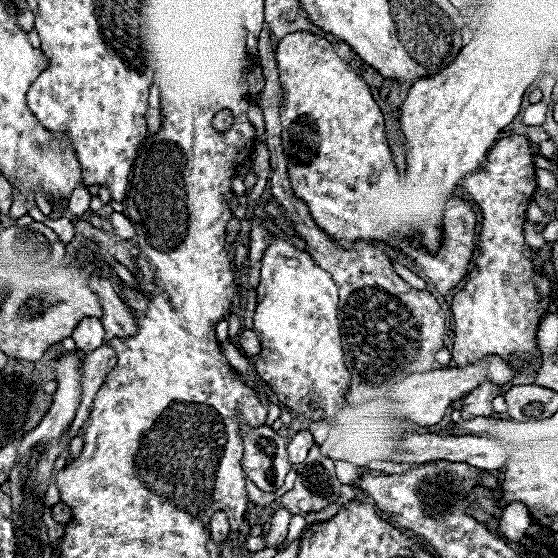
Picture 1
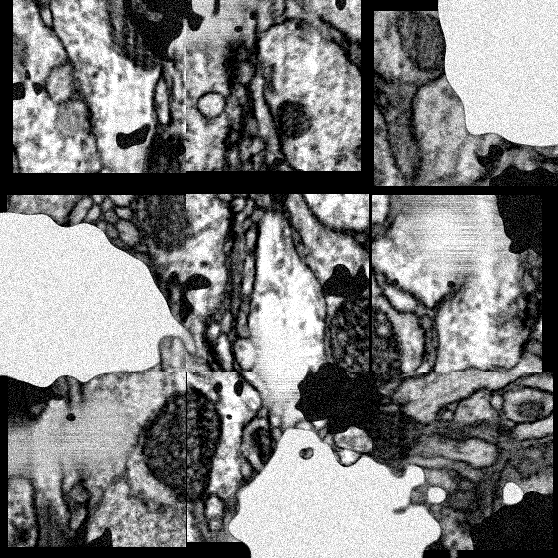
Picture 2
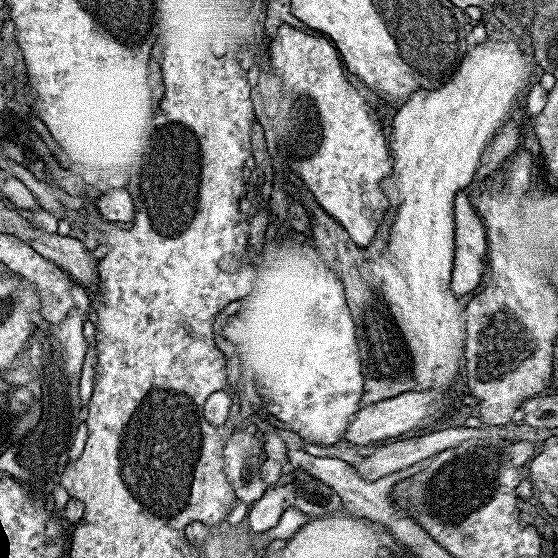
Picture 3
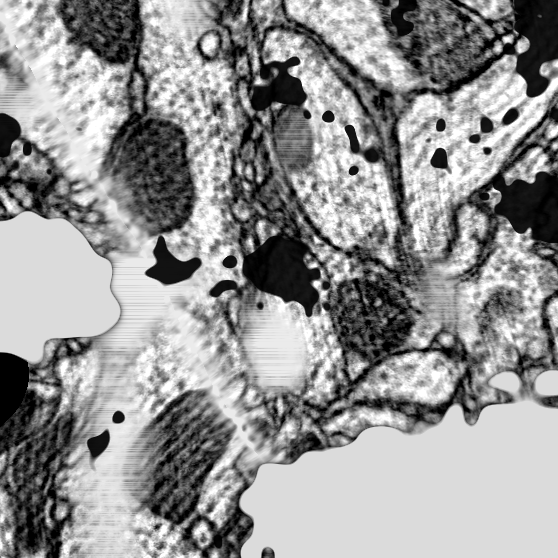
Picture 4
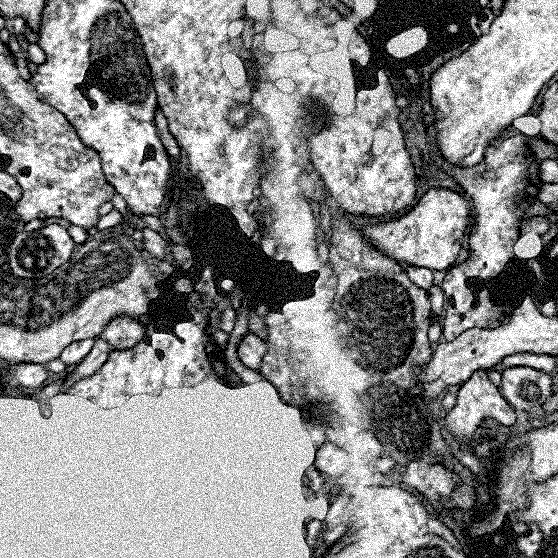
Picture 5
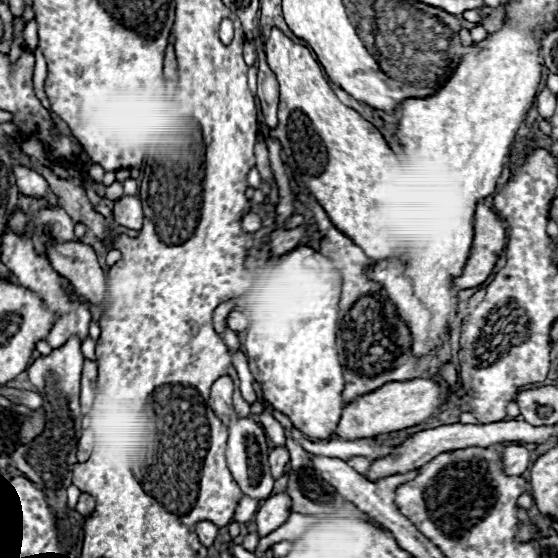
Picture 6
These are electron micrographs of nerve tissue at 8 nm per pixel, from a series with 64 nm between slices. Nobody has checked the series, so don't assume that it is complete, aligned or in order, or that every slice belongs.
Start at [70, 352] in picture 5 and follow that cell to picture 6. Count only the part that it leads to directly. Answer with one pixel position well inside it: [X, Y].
[73, 318]

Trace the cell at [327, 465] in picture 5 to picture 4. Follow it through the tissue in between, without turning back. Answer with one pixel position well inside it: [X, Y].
[291, 427]

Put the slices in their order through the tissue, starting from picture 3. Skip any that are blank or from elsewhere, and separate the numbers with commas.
3, 6, 4, 1, 2, 5

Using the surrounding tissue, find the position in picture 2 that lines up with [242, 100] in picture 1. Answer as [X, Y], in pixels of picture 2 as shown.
[226, 87]

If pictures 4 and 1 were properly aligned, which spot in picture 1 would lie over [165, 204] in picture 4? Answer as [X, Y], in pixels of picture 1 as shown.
[167, 226]

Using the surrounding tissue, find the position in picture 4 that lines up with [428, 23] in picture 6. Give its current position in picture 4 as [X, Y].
[464, 23]

